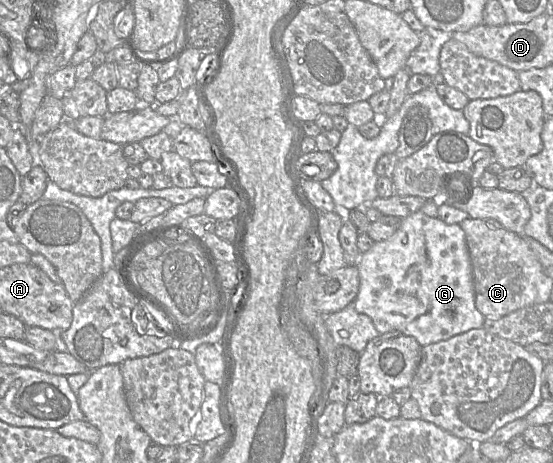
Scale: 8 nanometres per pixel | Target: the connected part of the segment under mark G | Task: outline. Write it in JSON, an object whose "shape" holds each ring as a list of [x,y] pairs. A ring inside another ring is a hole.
{"shape":[[[420,210],[416,211],[402,219],[398,230],[388,239],[374,242],[373,246],[366,252],[362,253],[358,262],[359,271],[359,290],[353,301],[357,312],[369,316],[380,334],[390,331],[399,331],[404,335],[414,337],[421,346],[447,340],[454,335],[467,332],[471,329],[482,328],[485,317],[476,309],[475,294],[473,286],[473,273],[470,261],[470,255],[466,244],[465,233],[461,226],[457,224],[446,224],[439,217],[433,218],[425,215]]]}

